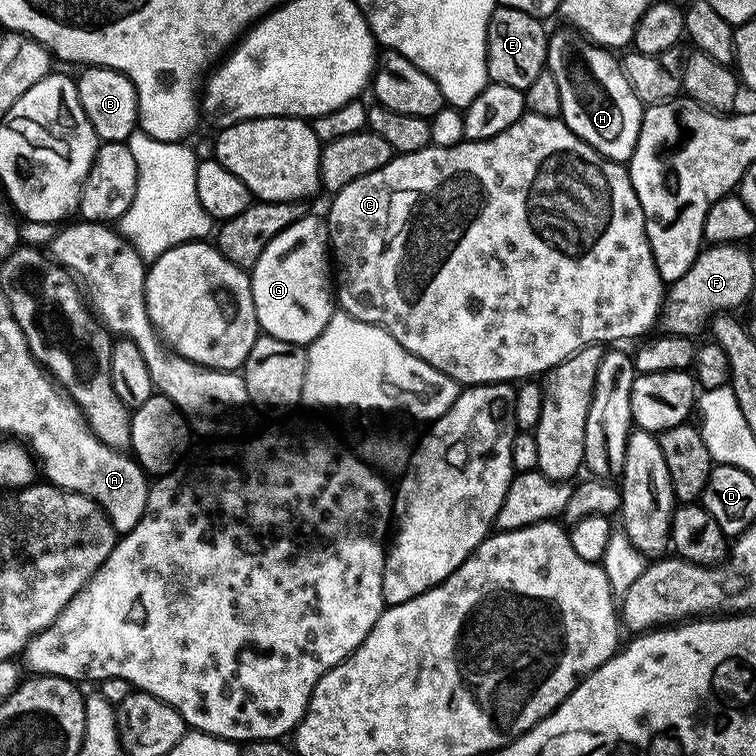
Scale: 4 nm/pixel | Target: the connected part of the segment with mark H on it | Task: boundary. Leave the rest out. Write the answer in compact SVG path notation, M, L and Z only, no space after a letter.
M560 26L557 32L553 31L548 38L547 71L554 74L558 81L558 94L562 94L560 116L564 125L578 138L582 138L605 160L626 162L632 157L634 146L638 142L638 134L642 126L645 105L641 104L638 94L630 90L630 82L626 82L621 61L616 60L611 51L592 43L587 36L568 26Z

